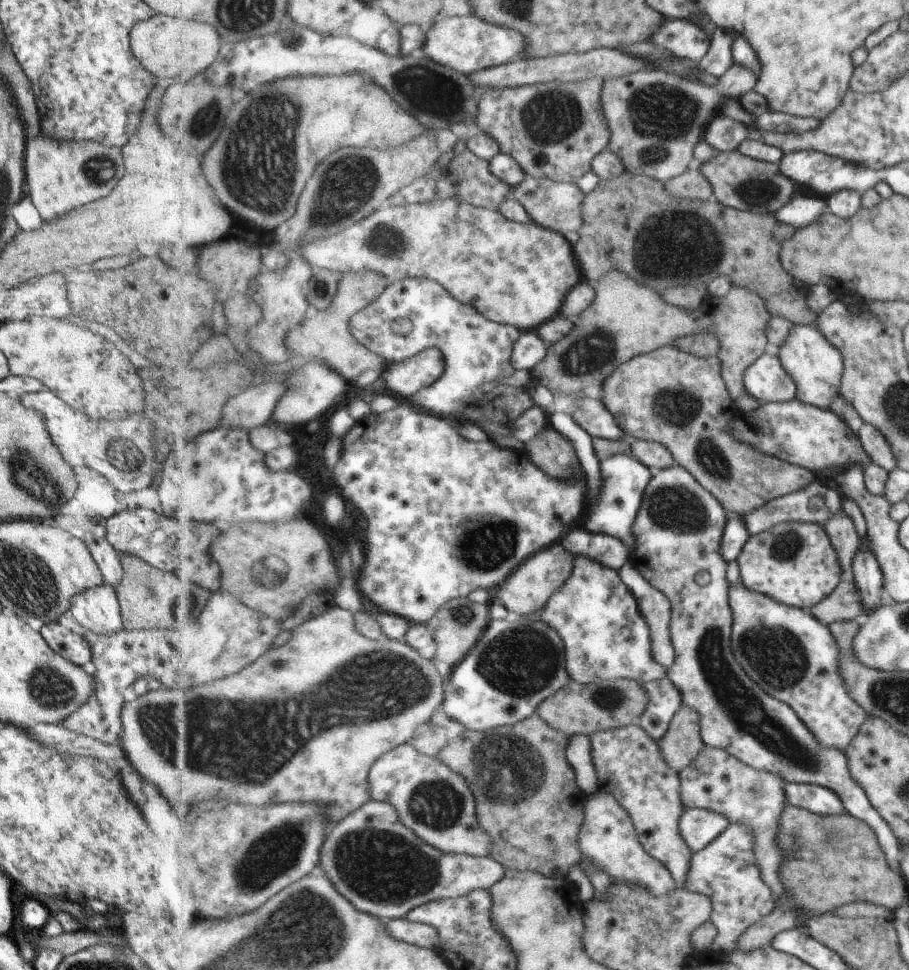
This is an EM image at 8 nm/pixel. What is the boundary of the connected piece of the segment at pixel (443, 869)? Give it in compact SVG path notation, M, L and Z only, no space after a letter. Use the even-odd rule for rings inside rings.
M369 801L336 825L323 844L320 868L357 908L372 912L388 922L390 919L405 917L414 908L434 900L490 889L506 875L507 868L493 856L447 855L427 844L413 829L404 825L398 810L391 804L389 801Z

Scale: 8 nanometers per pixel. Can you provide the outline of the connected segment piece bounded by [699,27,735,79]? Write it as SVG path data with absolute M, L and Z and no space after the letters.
M717 27L712 44L701 60L699 68L705 69L717 79L733 65L733 42L735 38L724 28Z

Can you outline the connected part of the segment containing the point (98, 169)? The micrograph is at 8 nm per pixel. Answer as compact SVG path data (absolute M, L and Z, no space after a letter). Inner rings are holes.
M37 134L25 142L23 168L27 184L26 194L43 221L106 197L115 183L124 176L119 147L110 147L85 139L65 142L43 134Z

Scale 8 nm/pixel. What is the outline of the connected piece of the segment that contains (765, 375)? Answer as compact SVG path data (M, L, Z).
M777 351L761 355L745 373L745 386L757 400L766 403L787 403L796 398L796 381L785 370Z

